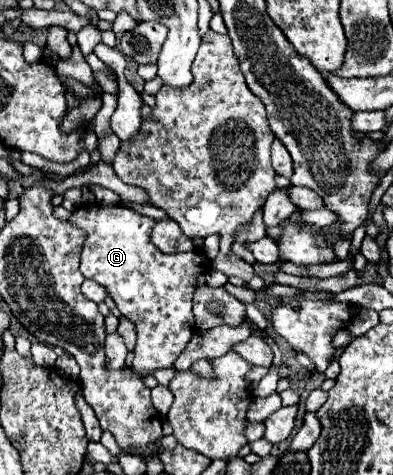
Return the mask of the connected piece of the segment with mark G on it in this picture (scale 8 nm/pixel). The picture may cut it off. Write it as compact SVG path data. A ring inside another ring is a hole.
M84 205L72 211L68 221L88 235L80 253L82 275L104 285L120 313L136 325L138 343L132 369L148 375L146 371L172 367L194 331L194 275L208 271L210 259L198 251L178 255L162 253L150 241L156 221L136 213L132 207Z

